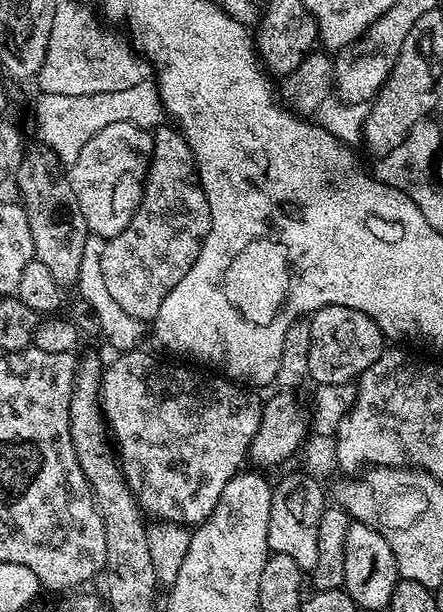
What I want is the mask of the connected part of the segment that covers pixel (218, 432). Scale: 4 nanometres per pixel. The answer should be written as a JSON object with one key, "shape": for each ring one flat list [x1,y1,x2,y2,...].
{"shape":[[134,350,132,352,122,352,116,358,113,365,106,367,102,374,101,382,101,409,107,421,108,431,111,433,115,442,115,452,119,457,120,469,125,475,125,480,130,489,136,493,140,507,146,513,154,512,155,515,161,516,162,521,176,522,182,526,196,526,202,524,210,514,215,510,215,502,219,502,219,494,223,494,223,486,232,476,237,475,242,467,241,463,246,463,249,447,255,438,255,430,259,430,261,421,262,405,257,404,257,400,252,396,252,391,246,390,240,383,234,382,220,374,208,374,204,376,201,372,192,372,189,368,180,368,177,364,164,364,161,360,156,360,149,352]]}

